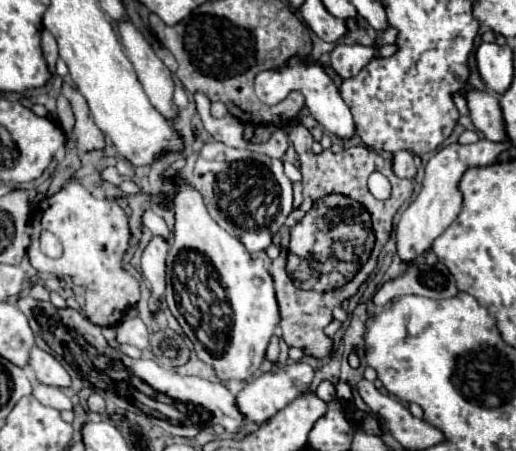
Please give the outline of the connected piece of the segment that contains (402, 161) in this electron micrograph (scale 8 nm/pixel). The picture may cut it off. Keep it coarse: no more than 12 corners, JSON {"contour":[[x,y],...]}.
{"contour":[[410,151],[392,153],[392,169],[396,177],[414,179]]}

